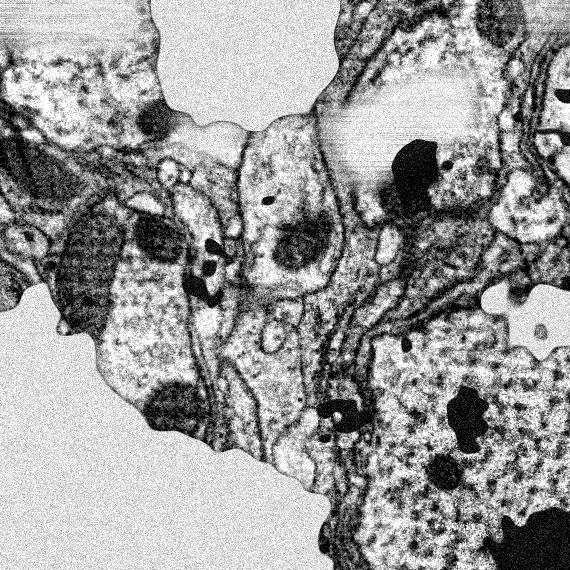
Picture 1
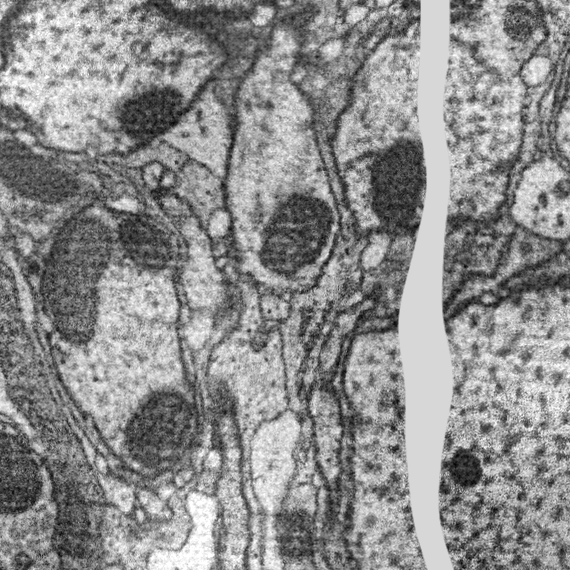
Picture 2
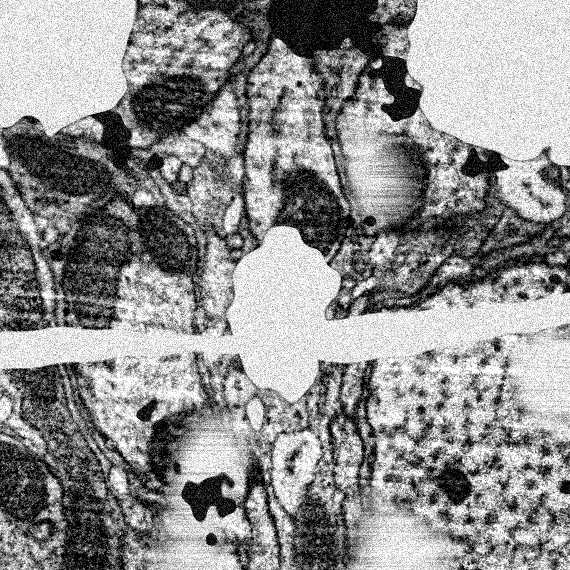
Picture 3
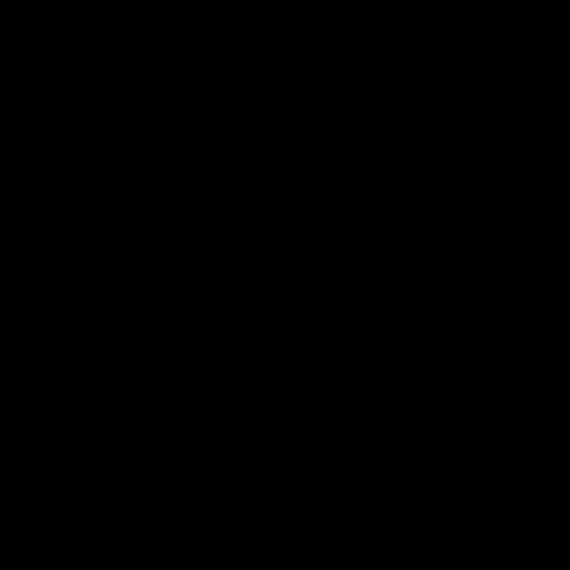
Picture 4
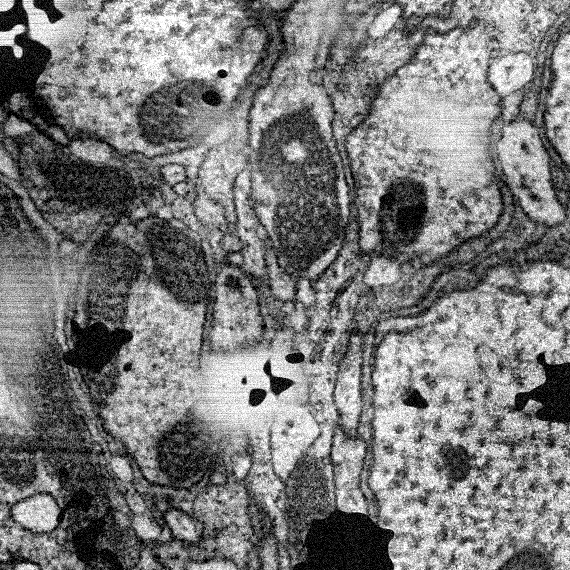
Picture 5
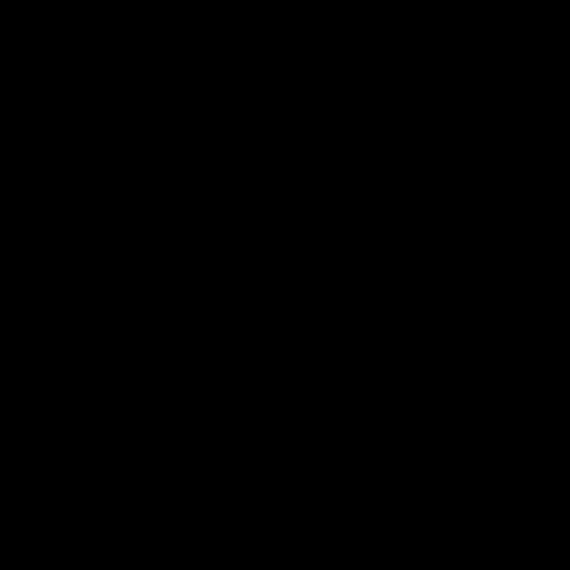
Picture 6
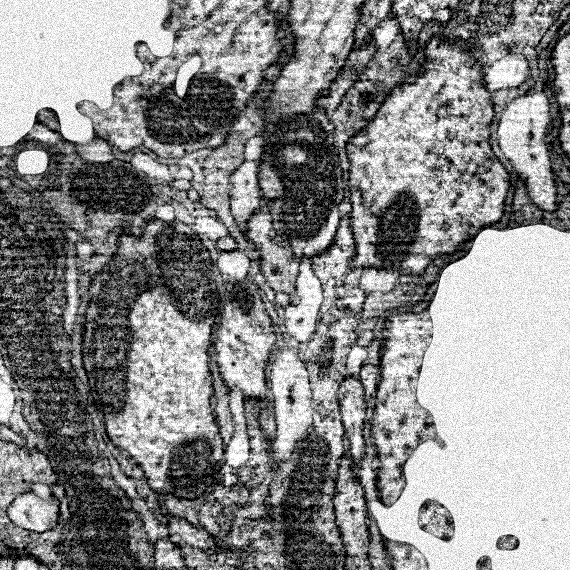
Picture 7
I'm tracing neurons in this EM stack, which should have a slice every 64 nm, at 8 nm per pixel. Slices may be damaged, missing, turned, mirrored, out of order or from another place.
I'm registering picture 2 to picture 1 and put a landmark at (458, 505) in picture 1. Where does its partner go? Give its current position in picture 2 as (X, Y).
(471, 505)

